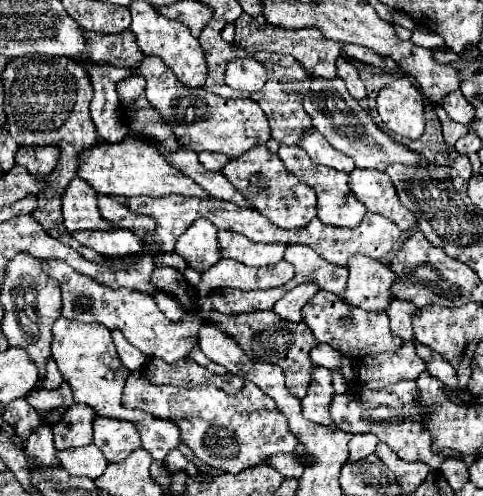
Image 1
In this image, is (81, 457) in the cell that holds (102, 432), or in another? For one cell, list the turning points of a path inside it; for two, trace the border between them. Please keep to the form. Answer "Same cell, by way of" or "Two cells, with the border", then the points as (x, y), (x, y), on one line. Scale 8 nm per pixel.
Two cells, with the border (92, 444), (95, 444), (96, 446), (98, 446), (99, 449), (102, 449), (103, 455), (105, 455), (105, 457), (107, 458), (108, 464)

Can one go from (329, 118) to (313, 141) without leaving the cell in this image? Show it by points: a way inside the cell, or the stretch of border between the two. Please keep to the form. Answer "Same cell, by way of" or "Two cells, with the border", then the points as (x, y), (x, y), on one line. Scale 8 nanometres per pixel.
Two cells, with the border (312, 128), (320, 131), (325, 136), (325, 139), (327, 139), (328, 144), (351, 157), (355, 162), (356, 168)

